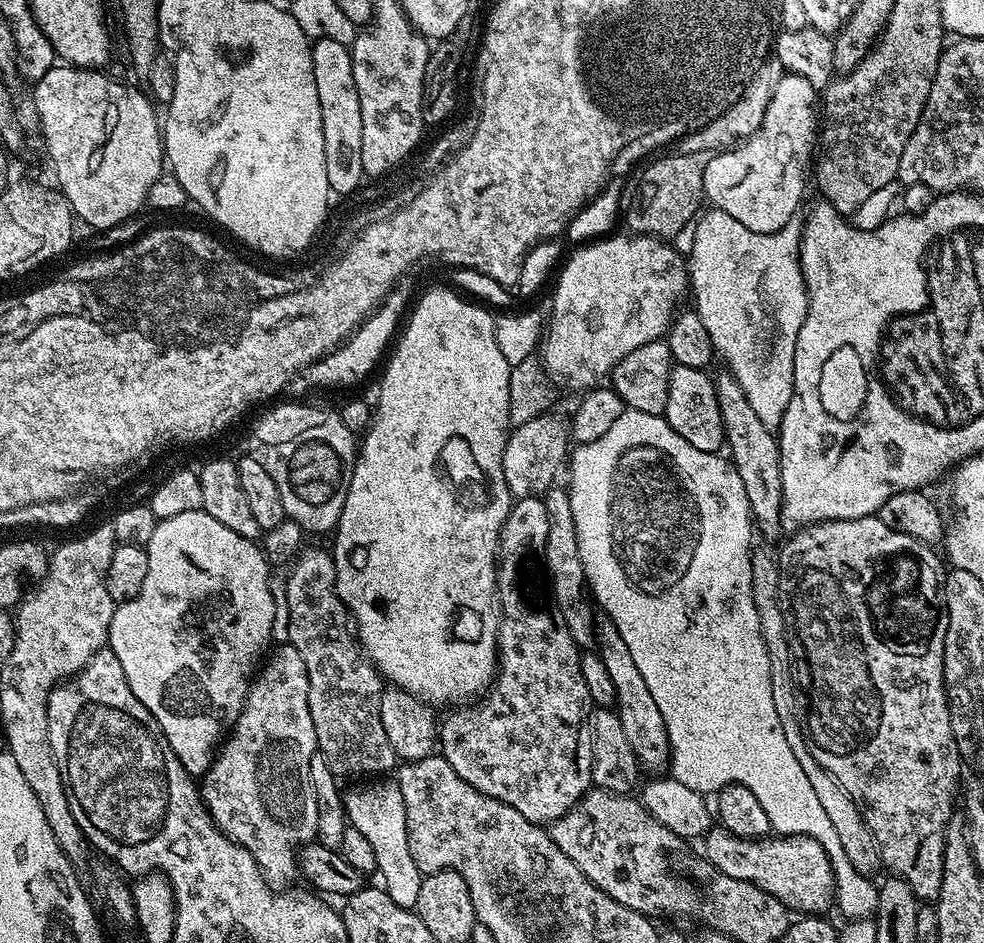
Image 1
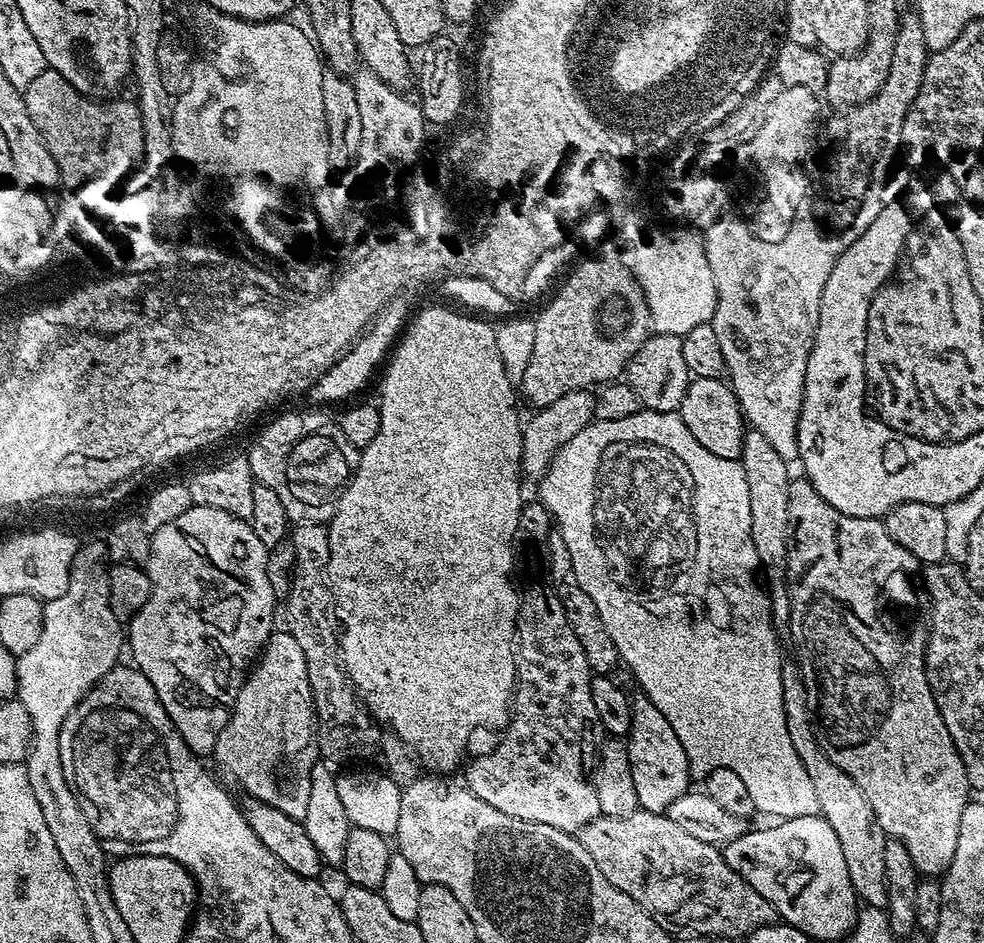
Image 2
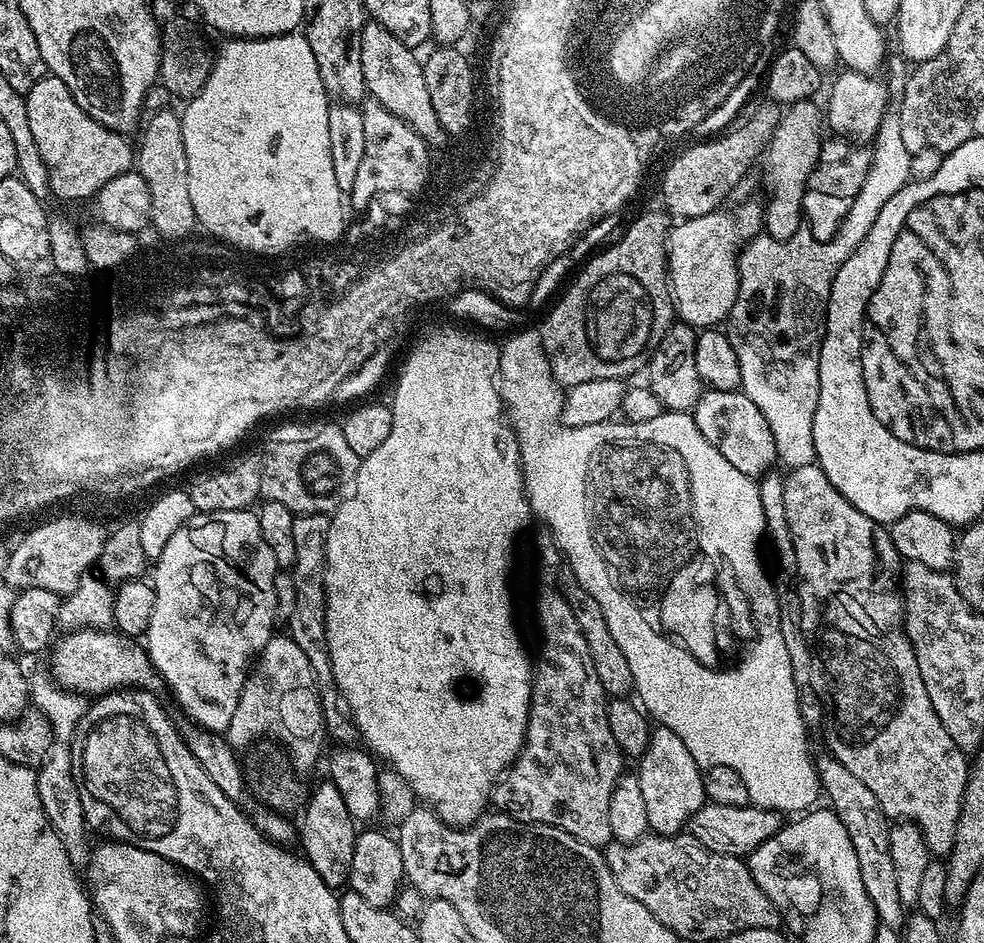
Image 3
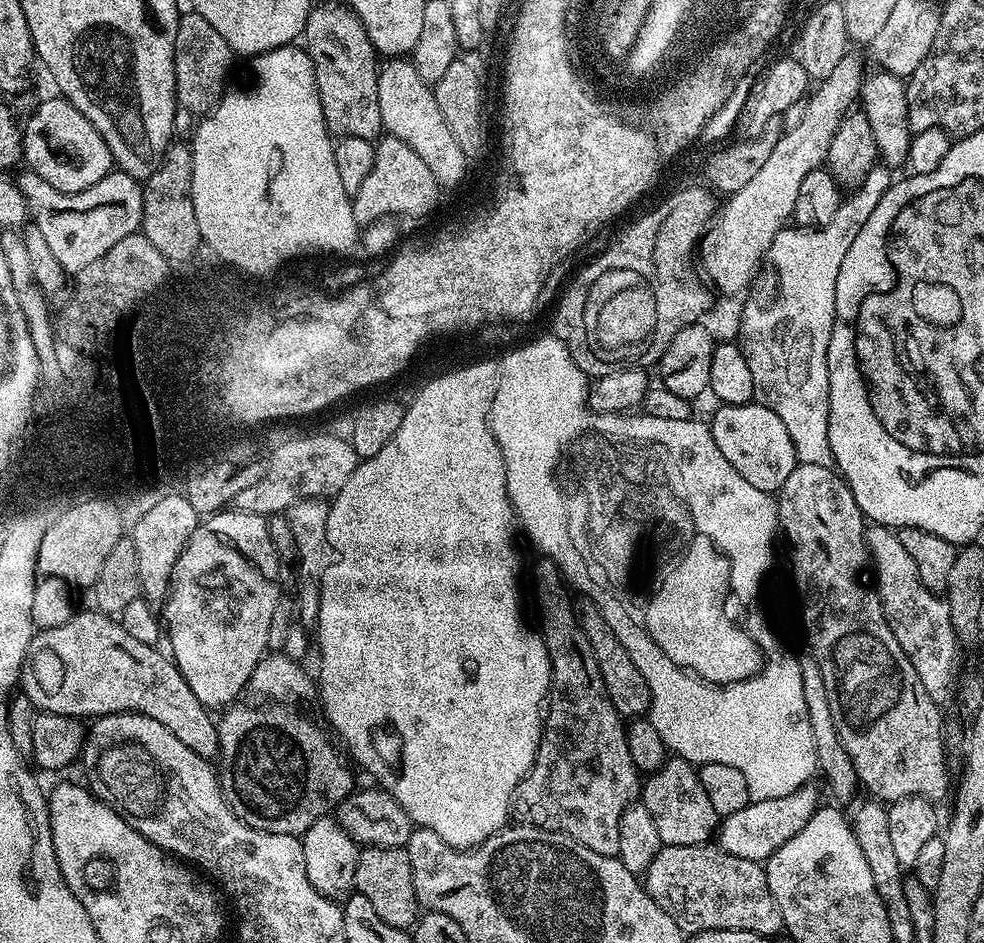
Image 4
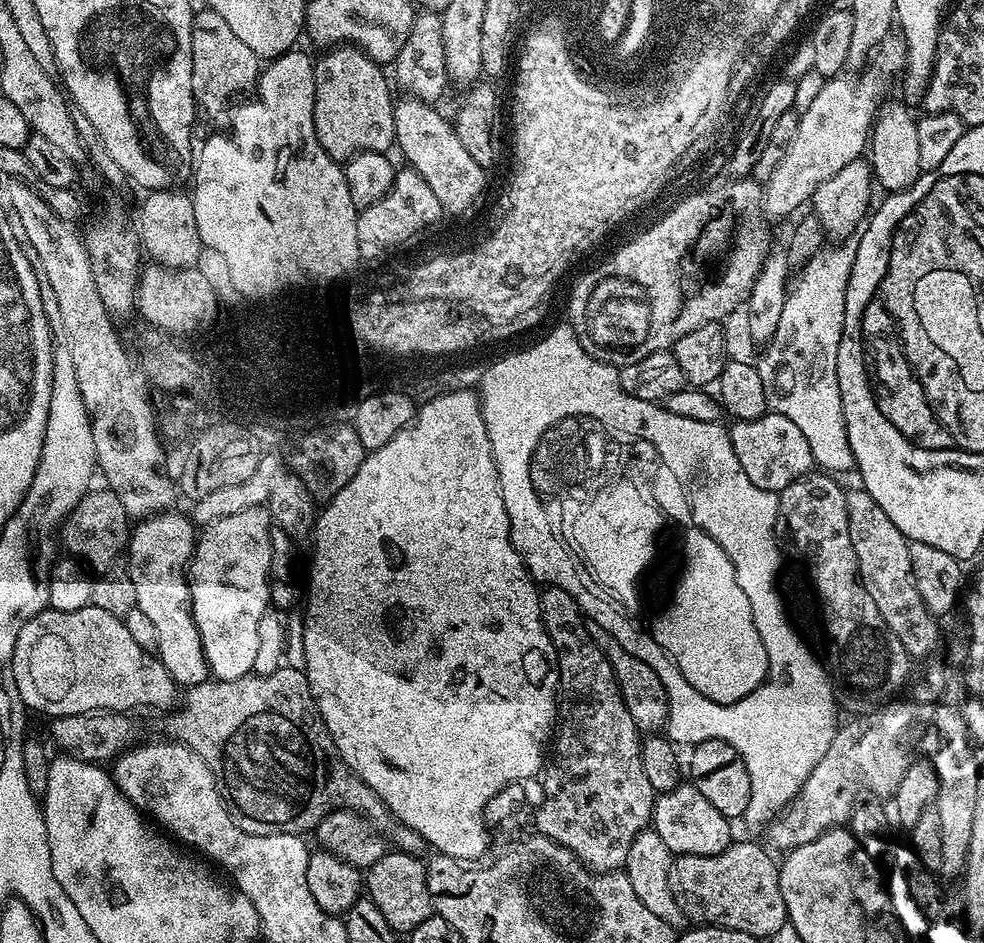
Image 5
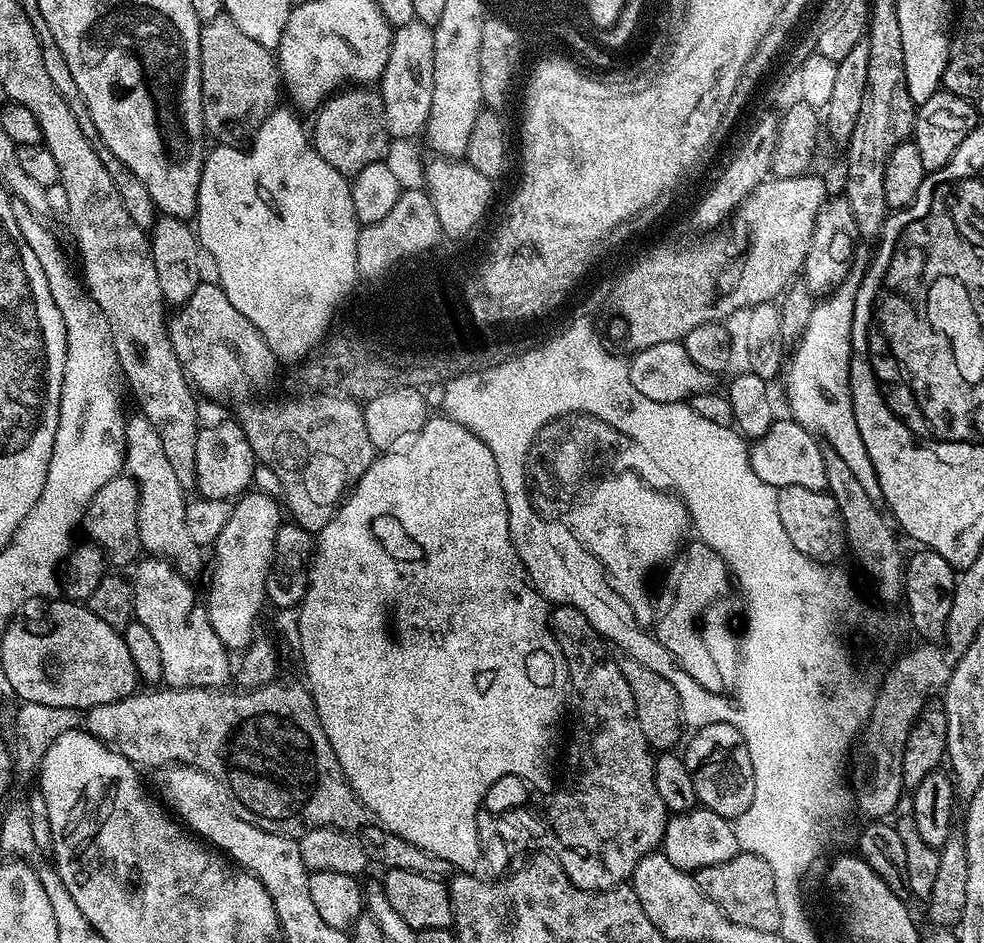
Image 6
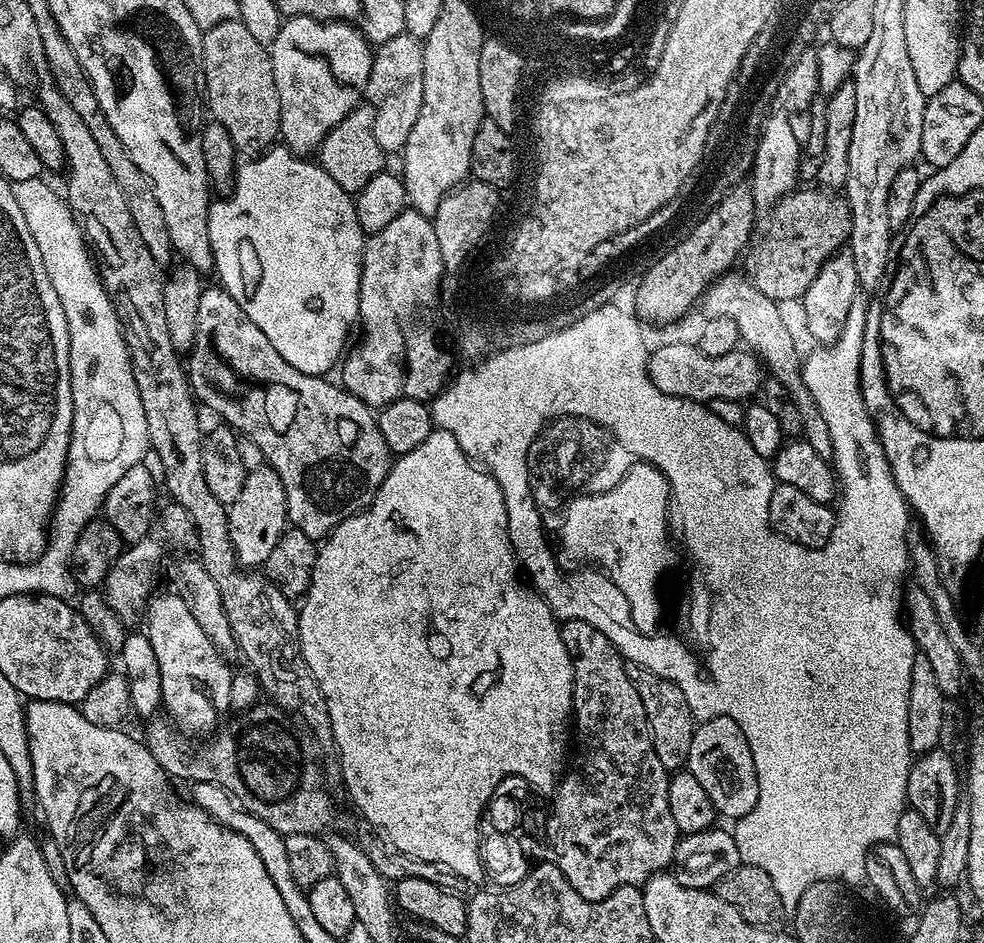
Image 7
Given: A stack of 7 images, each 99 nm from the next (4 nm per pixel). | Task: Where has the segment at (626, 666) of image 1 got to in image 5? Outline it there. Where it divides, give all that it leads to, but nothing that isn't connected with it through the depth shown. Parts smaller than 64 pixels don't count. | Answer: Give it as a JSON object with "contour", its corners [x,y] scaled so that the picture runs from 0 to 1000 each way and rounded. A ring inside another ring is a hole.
{"contour":[[[692,829],[679,840],[668,843],[667,854],[663,860],[662,877],[667,879],[669,889],[687,908],[701,906],[730,906],[745,894],[744,878],[741,866],[730,863],[722,850],[702,829]]]}

